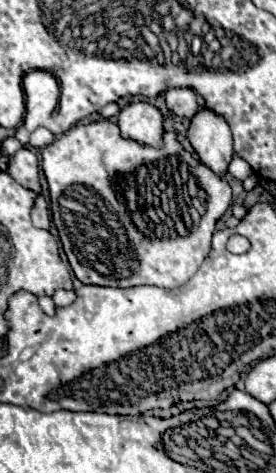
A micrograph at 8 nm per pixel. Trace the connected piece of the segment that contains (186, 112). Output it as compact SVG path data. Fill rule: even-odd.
M170 88L164 92L164 98L176 116L192 118L198 110L198 96L190 88Z

